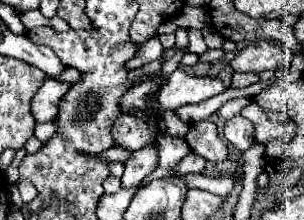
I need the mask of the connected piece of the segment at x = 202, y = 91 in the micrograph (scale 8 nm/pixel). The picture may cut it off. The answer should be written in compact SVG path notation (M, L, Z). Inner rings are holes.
M175 69L167 83L155 93L155 113L175 111L185 103L199 103L217 93L225 91L221 79L215 77L191 77L183 69Z

